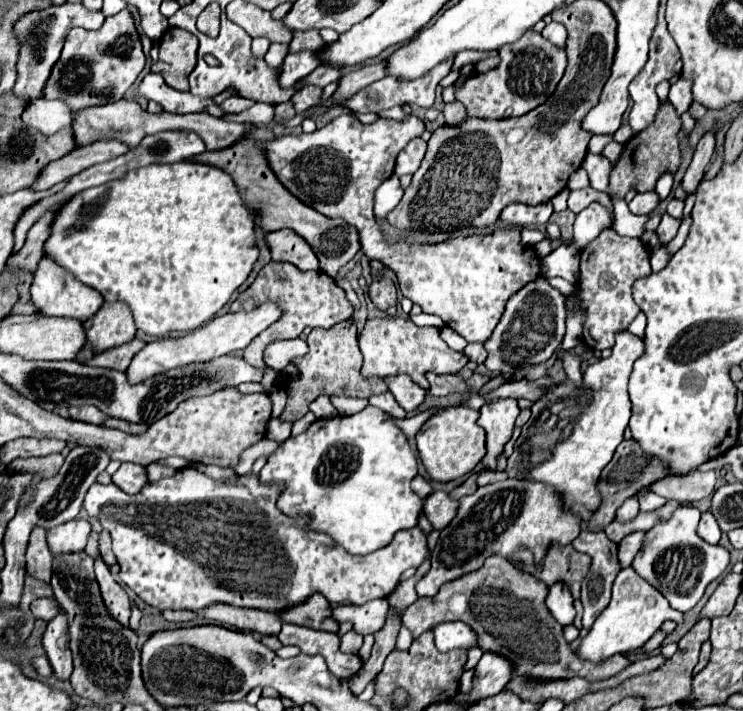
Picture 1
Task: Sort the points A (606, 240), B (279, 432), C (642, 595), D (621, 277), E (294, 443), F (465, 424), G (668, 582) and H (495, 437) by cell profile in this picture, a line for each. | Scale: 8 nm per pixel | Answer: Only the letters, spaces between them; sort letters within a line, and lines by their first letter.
A D
B
C
E
F
G
H

